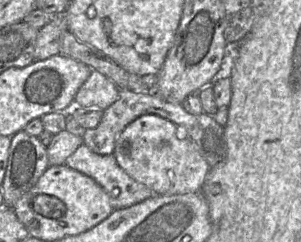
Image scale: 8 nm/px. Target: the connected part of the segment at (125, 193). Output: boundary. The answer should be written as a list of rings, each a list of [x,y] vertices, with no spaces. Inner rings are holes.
[[[82,144],[65,160],[65,165],[85,174],[98,183],[107,193],[114,210],[130,207],[152,196],[154,192],[145,184],[131,178],[117,163],[113,154],[100,155]]]

